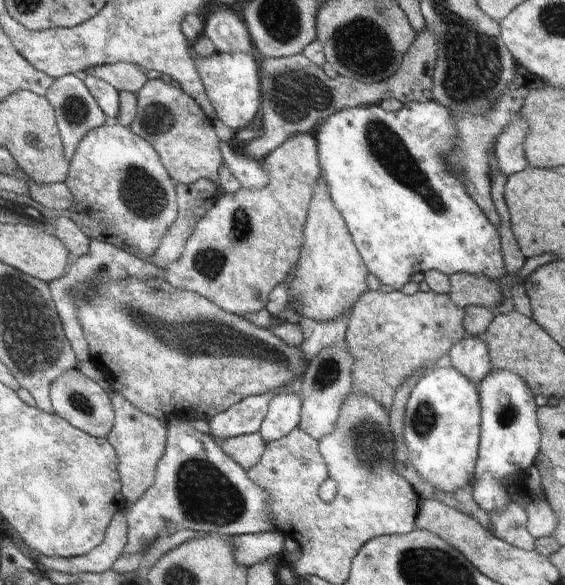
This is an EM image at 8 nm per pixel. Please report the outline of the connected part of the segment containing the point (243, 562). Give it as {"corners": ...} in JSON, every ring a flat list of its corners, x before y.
{"corners":[[267,532,265,534,249,534,233,537,235,546,235,562,239,566,259,565,259,562,273,558,273,556,285,556,285,536]]}

